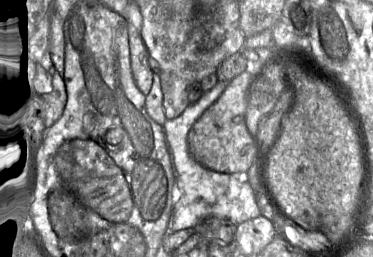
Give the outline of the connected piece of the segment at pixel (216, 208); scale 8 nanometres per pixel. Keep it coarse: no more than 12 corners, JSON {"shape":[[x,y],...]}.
{"shape":[[218,81],[163,124],[176,182],[168,223],[206,215],[235,225],[261,215],[246,173],[212,171],[189,151],[190,129],[218,100]]}

